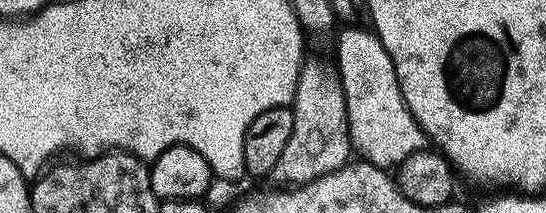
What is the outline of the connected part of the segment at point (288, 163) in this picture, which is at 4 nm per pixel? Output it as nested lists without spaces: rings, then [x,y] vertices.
[[[314,59],[311,63],[310,60],[303,62],[292,110],[296,125],[292,129],[292,138],[288,140],[288,146],[280,157],[280,165],[276,165],[273,182],[289,185],[291,188],[304,187],[317,179],[343,171],[352,159],[350,118],[342,79],[331,64],[329,67],[322,59]]]

